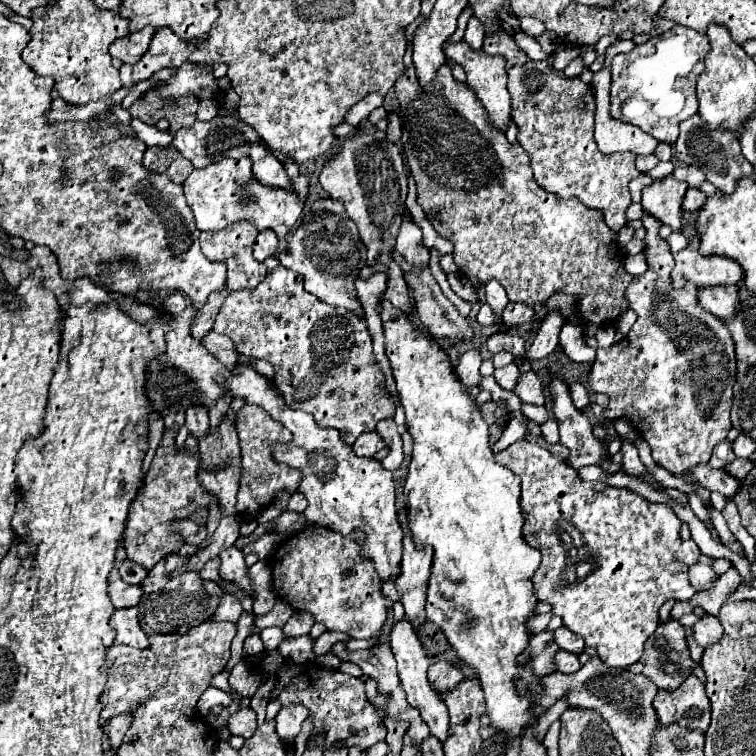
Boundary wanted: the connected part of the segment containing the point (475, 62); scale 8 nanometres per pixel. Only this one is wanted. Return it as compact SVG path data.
M466 42L444 44L444 52L446 52L448 60L458 62L464 68L464 72L466 72L466 84L470 88L474 88L474 92L478 94L482 106L488 112L490 124L496 130L506 132L506 128L510 124L510 96L508 96L508 90L506 90L506 60L502 56L488 56L484 50L474 52L472 48L468 48Z

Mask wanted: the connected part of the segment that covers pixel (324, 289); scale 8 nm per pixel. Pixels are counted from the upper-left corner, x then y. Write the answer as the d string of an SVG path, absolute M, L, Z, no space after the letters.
M326 198L316 200L312 206L306 206L298 226L288 236L288 242L284 250L278 254L278 262L298 274L304 276L304 288L312 294L316 294L322 302L330 306L342 306L350 308L352 312L358 312L360 316L360 302L354 298L354 284L358 274L366 266L366 248L360 240L356 224L346 216L344 206L338 200Z

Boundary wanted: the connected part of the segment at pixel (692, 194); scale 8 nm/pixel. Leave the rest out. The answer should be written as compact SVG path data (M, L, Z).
M688 188L686 196L684 196L684 210L688 212L694 212L694 210L700 210L706 202L706 194L700 192L698 188Z

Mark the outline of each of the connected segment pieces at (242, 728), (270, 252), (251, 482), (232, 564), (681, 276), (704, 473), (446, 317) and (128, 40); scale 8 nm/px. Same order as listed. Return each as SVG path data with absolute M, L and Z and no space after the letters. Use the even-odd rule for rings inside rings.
M240 708L228 720L228 730L242 738L250 738L256 732L256 712L252 708Z
M260 232L254 242L254 258L264 262L266 258L274 256L278 250L278 238L274 232Z
M244 406L236 418L236 430L238 430L238 438L240 438L240 448L242 448L242 478L240 478L240 492L238 492L236 506L238 506L238 512L242 514L242 518L250 520L250 518L256 518L258 510L264 510L266 506L270 506L272 496L280 488L286 488L288 492L296 492L302 474L294 468L276 464L272 460L268 444L274 440L288 442L292 438L292 434L280 422L272 420L264 410L260 410L260 406Z
M230 546L230 548L222 550L218 554L218 558L220 558L220 576L240 584L248 594L252 594L250 580L246 578L248 566L244 564L244 554L236 546Z
M686 248L684 252L674 256L676 266L672 270L672 286L678 290L686 282L696 288L710 286L730 286L742 280L740 264L732 264L732 260L724 260L722 256L700 256L698 250Z
M700 466L700 468L694 468L694 476L704 488L708 488L710 492L716 490L726 498L732 498L740 488L740 482L724 470L714 470L714 468L708 468L708 466Z
M394 249L392 251L392 257L399 264L408 280L408 286L412 290L412 296L414 296L414 306L416 306L416 312L422 320L422 324L432 332L434 338L440 338L440 336L446 336L450 340L454 338L464 338L464 340L472 340L472 330L468 326L468 322L458 314L456 306L442 294L440 286L436 284L436 280L432 278L430 274L430 268L424 268L424 272L420 270L415 271L413 266L410 266Z
M142 28L140 32L128 34L110 46L110 56L118 58L126 64L136 64L140 56L148 50L148 40L156 28Z

